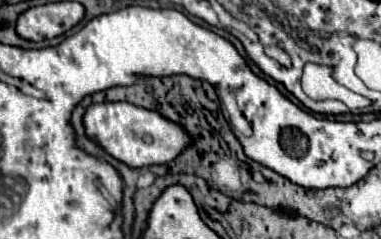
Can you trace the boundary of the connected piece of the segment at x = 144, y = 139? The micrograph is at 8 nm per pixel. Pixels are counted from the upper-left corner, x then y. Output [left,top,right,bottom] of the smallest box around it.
[82,103,190,169]

